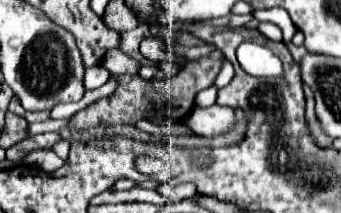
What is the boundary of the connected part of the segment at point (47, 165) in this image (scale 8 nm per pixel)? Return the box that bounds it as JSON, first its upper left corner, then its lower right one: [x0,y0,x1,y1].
[25,150,65,172]

